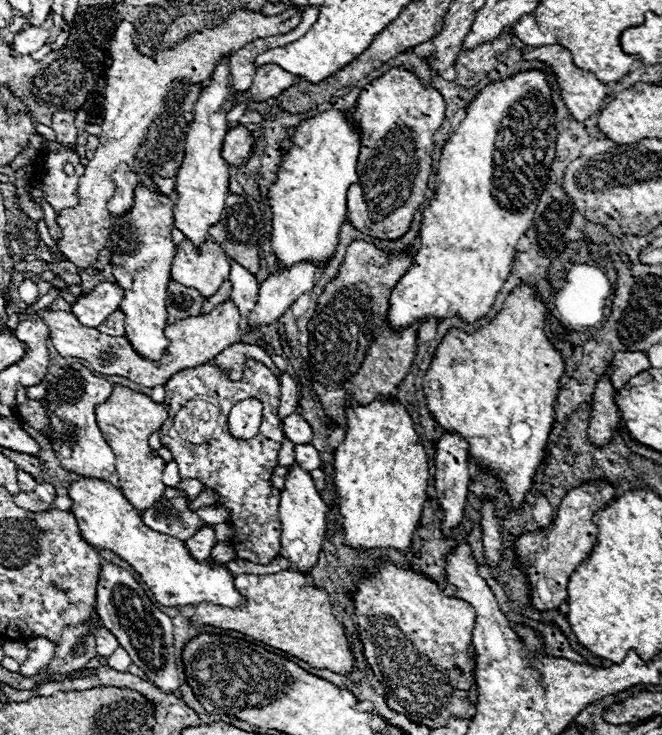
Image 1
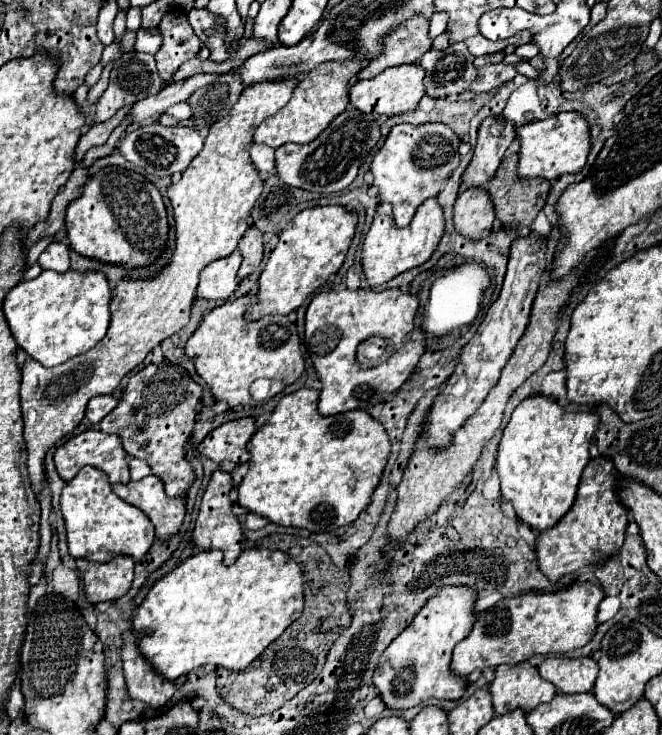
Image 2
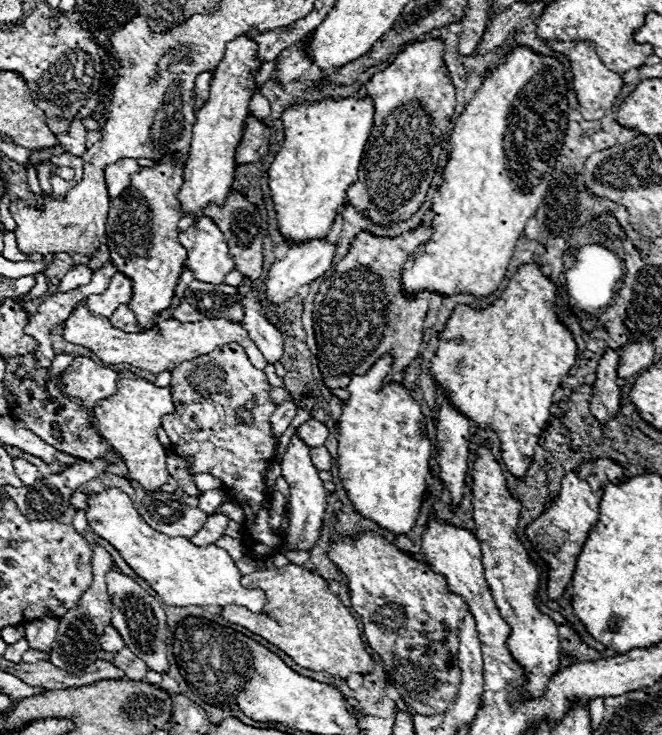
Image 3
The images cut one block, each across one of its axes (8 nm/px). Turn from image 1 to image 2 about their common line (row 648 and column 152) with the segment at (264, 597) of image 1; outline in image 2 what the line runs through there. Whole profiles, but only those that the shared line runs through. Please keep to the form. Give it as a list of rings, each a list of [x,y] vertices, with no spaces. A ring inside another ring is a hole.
[[[280,80],[280,82],[258,82],[252,86],[246,86],[238,104],[230,110],[226,118],[210,126],[210,134],[204,142],[202,152],[190,162],[190,166],[182,172],[182,178],[174,182],[168,188],[168,198],[174,210],[176,220],[176,250],[172,256],[172,262],[164,268],[164,272],[152,280],[122,280],[114,292],[110,302],[110,328],[104,340],[100,340],[94,348],[90,348],[86,354],[70,358],[68,362],[56,366],[56,368],[44,368],[36,360],[28,358],[22,368],[22,388],[20,388],[20,404],[22,404],[22,416],[24,416],[24,440],[28,450],[28,472],[32,480],[32,488],[38,494],[44,486],[44,456],[50,446],[54,446],[64,434],[74,430],[80,420],[84,418],[86,404],[92,396],[112,394],[122,378],[132,372],[138,364],[144,362],[148,352],[152,352],[154,346],[158,346],[162,340],[170,338],[178,330],[182,330],[190,320],[192,302],[196,298],[198,288],[198,276],[204,266],[208,266],[212,260],[224,258],[232,254],[238,248],[240,236],[248,230],[248,216],[254,208],[254,202],[262,194],[264,180],[260,178],[260,172],[254,168],[250,160],[250,144],[256,126],[260,126],[268,116],[284,108],[296,88],[298,80]]]

